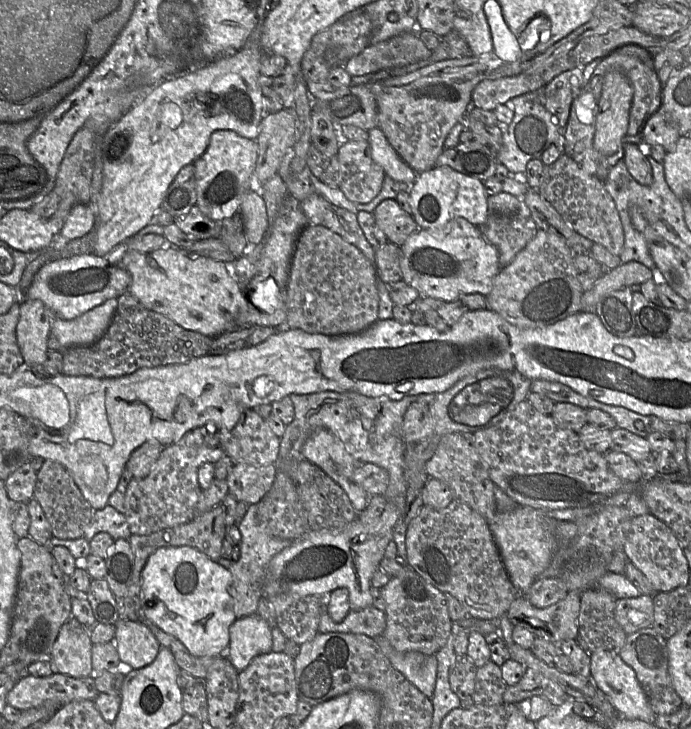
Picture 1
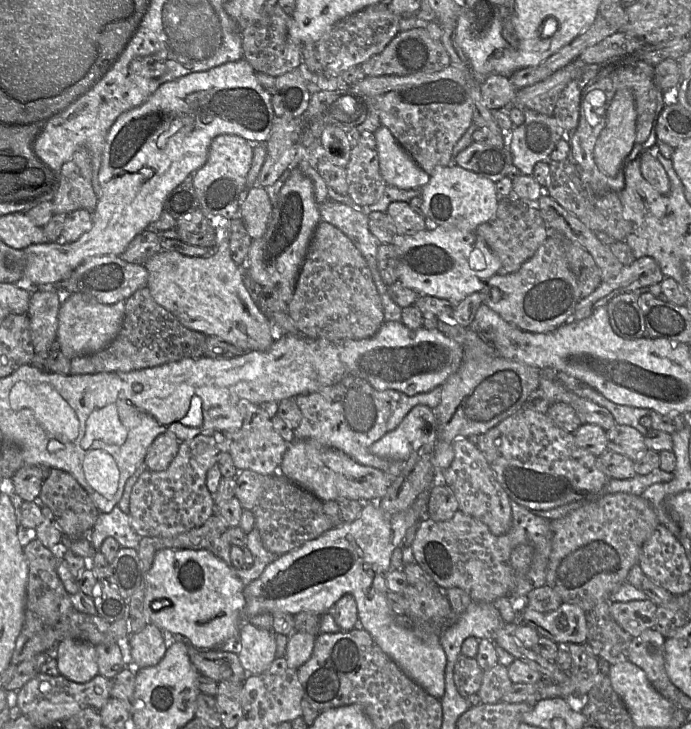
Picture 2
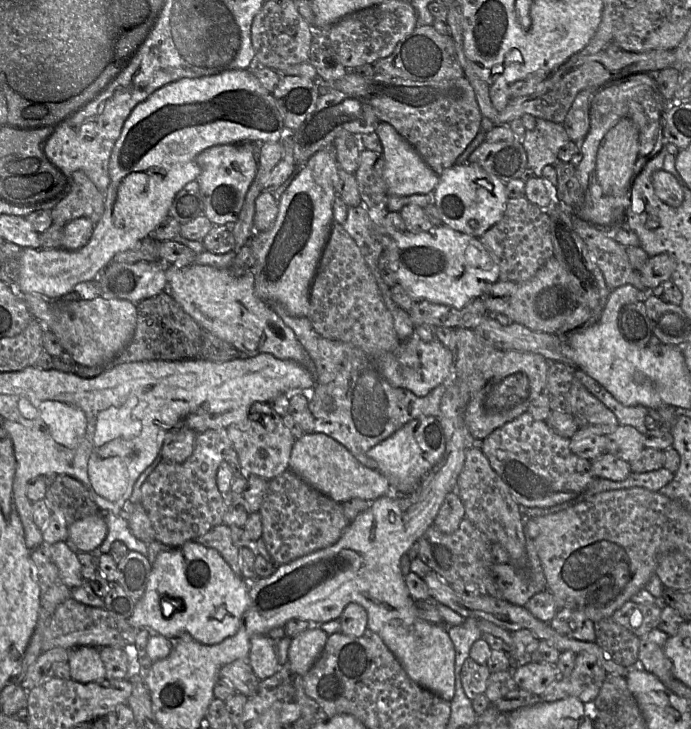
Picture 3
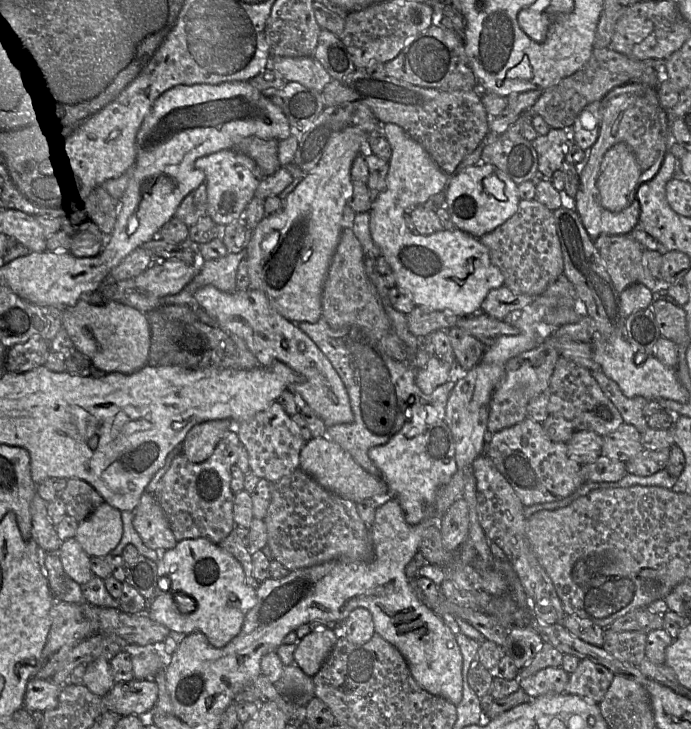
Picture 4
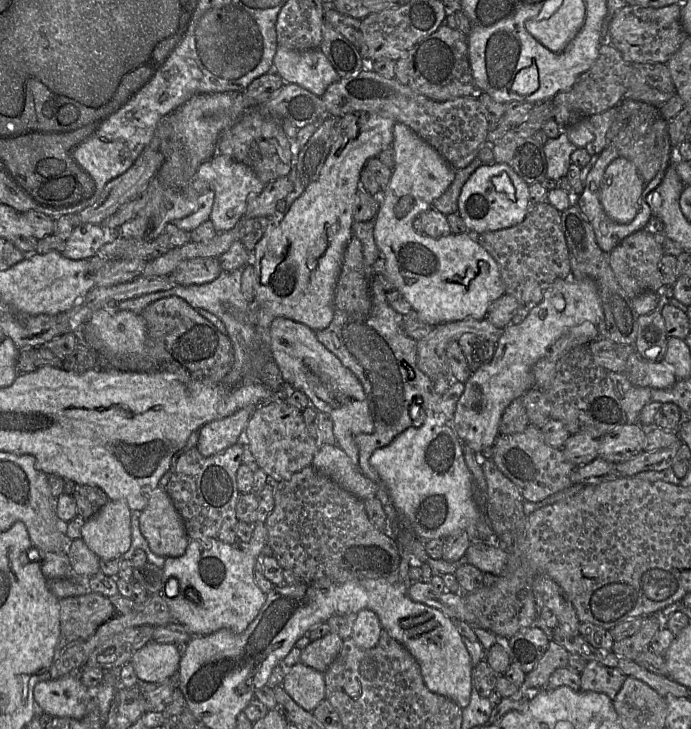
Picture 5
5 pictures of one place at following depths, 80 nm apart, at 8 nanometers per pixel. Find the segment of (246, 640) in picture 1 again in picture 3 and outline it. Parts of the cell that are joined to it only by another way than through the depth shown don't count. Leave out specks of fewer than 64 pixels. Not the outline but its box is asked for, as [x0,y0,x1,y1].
[246,635,280,680]

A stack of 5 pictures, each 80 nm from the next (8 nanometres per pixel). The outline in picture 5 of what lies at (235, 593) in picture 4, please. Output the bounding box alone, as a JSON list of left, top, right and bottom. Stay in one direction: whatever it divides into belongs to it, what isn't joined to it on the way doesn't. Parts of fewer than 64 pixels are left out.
[162,538,266,637]

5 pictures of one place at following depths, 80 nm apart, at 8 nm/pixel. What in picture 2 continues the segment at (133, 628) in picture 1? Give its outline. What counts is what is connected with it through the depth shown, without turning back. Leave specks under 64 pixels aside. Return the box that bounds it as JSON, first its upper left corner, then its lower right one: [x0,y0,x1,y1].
[123,624,168,669]

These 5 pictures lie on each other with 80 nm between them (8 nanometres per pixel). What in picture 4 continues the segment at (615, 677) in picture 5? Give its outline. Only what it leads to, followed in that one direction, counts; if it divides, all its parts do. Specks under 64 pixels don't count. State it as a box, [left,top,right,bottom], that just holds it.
[564,659,614,703]

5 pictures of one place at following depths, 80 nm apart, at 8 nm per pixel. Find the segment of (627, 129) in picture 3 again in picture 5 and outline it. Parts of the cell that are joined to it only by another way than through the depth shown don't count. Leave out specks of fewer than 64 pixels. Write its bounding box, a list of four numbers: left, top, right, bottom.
[600,159,644,224]

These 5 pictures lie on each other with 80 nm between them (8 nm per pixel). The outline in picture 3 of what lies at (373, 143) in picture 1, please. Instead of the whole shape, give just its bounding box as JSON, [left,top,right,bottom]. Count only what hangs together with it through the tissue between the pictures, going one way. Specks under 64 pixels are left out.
[375,122,439,196]

